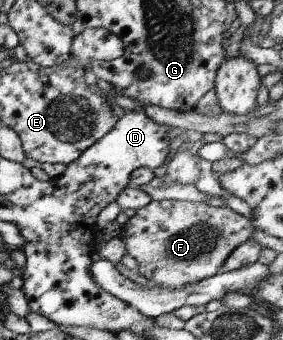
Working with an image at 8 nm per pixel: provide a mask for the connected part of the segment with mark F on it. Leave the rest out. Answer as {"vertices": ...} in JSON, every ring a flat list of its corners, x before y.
{"vertices":[[163,199,147,203,135,211,122,225,121,237,124,242,124,252,137,262,138,274,165,288,179,287,196,283,198,280,213,276,220,272,225,257,241,243,250,240,251,223,249,219,235,213,227,205,211,206,206,203,192,201,176,201]]}

